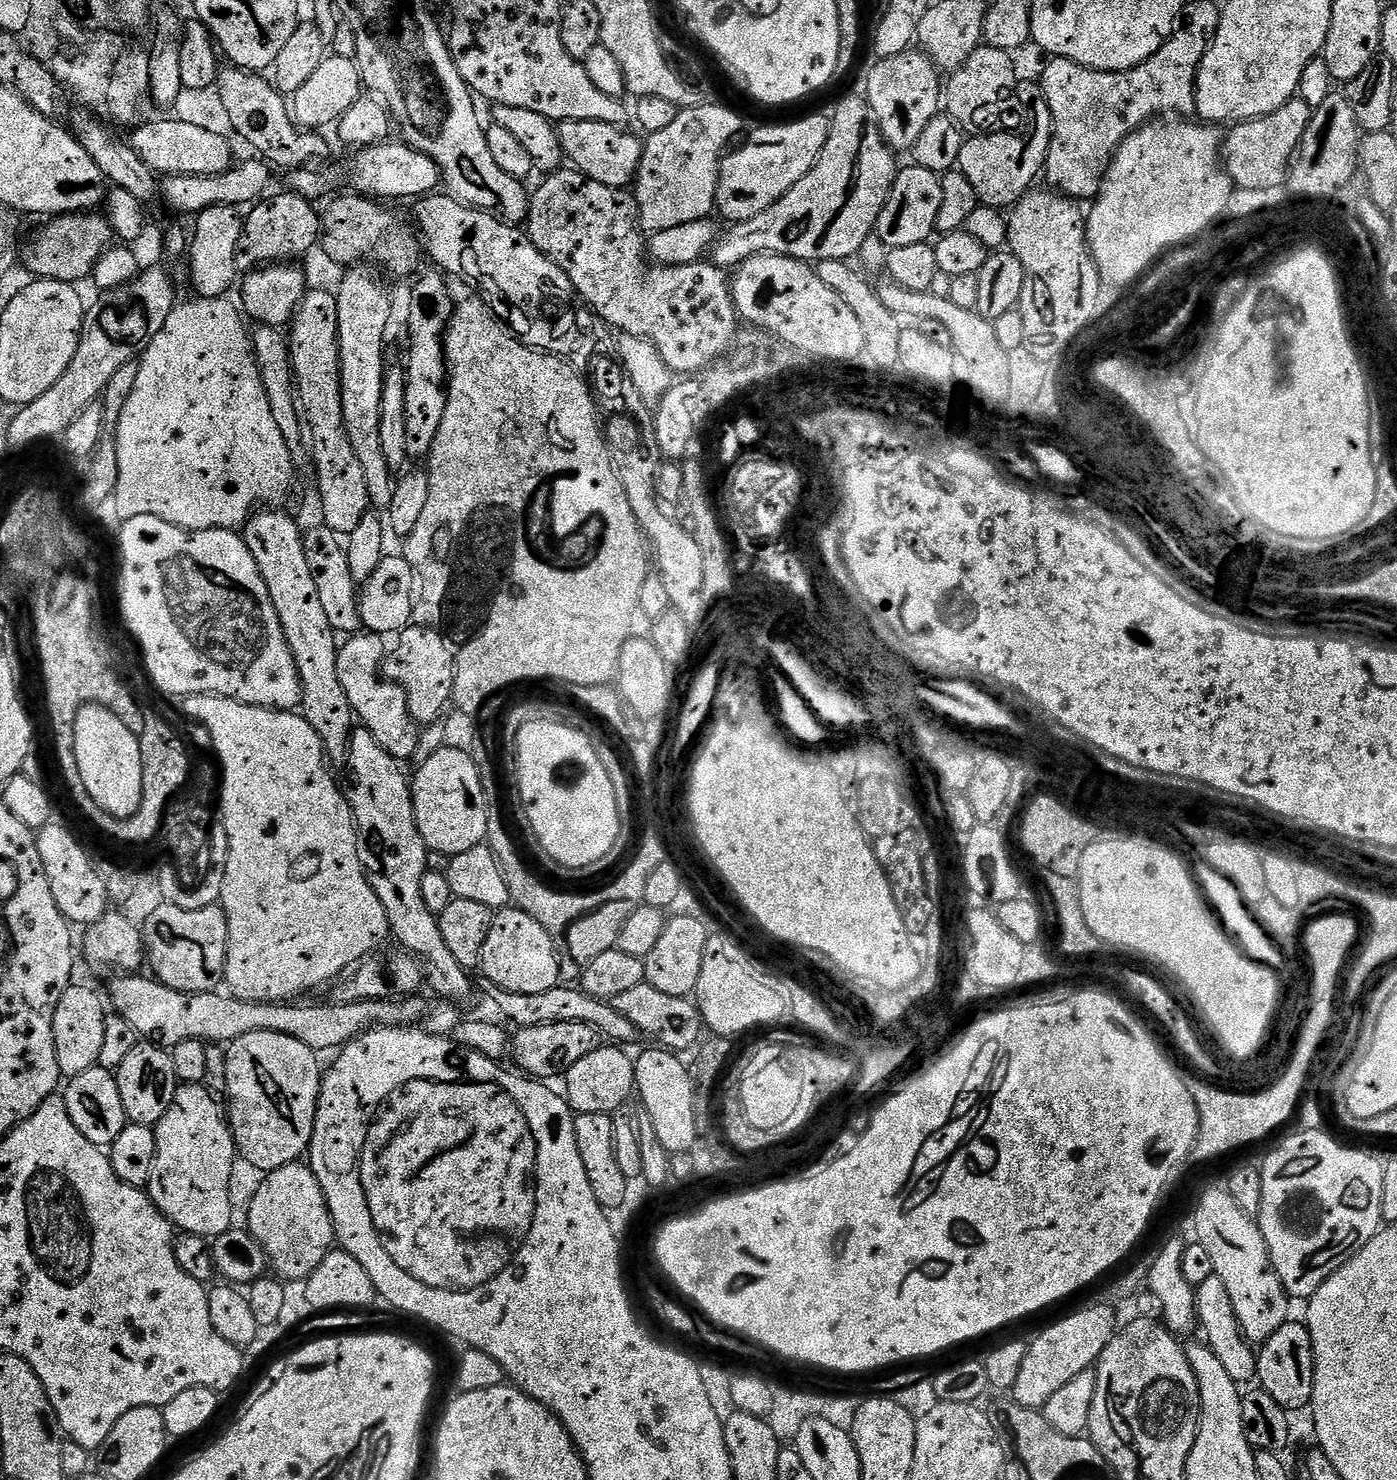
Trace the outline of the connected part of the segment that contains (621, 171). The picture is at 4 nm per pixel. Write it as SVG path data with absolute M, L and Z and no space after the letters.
M561 120L558 124L560 145L571 167L589 180L602 182L602 186L627 189L636 179L636 171L644 157L645 141L639 135L631 136L624 130L619 125L606 122Z

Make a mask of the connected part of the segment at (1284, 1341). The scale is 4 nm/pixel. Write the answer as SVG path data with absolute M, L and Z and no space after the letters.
M1303 1323L1283 1324L1265 1344L1259 1345L1256 1357L1256 1380L1263 1391L1278 1402L1289 1413L1295 1414L1299 1408L1307 1409L1312 1402L1314 1386L1314 1358L1312 1357L1312 1339Z

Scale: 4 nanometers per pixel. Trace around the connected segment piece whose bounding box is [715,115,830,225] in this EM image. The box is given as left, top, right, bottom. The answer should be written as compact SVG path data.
M827 115L808 116L805 120L794 121L793 124L776 124L773 128L760 128L749 138L745 148L733 147L720 161L715 206L718 216L720 212L721 218L728 220L729 225L744 224L750 218L762 214L762 210L774 206L774 202L781 200L799 180L806 178L808 171L818 163L822 146L826 146L829 123Z

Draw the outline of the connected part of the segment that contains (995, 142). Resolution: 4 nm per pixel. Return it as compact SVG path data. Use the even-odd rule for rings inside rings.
M1021 79L1014 93L1015 99L1028 113L1020 132L993 130L987 134L973 135L965 139L960 151L958 170L974 186L977 201L986 208L1008 210L1024 198L1025 193L1044 171L1044 163L1052 141L1052 119L1050 108L1039 83Z

